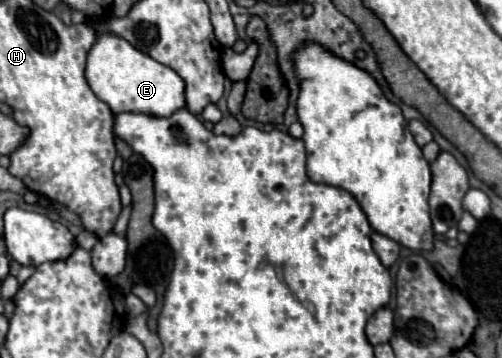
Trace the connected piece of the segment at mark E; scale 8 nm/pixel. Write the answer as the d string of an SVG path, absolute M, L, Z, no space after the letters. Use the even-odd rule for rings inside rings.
M91 19L85 21L95 31L95 43L87 53L85 79L93 93L105 101L113 113L139 111L157 117L167 117L173 111L185 107L183 79L169 67L157 63L147 53L135 49L129 41L109 31L109 21Z

